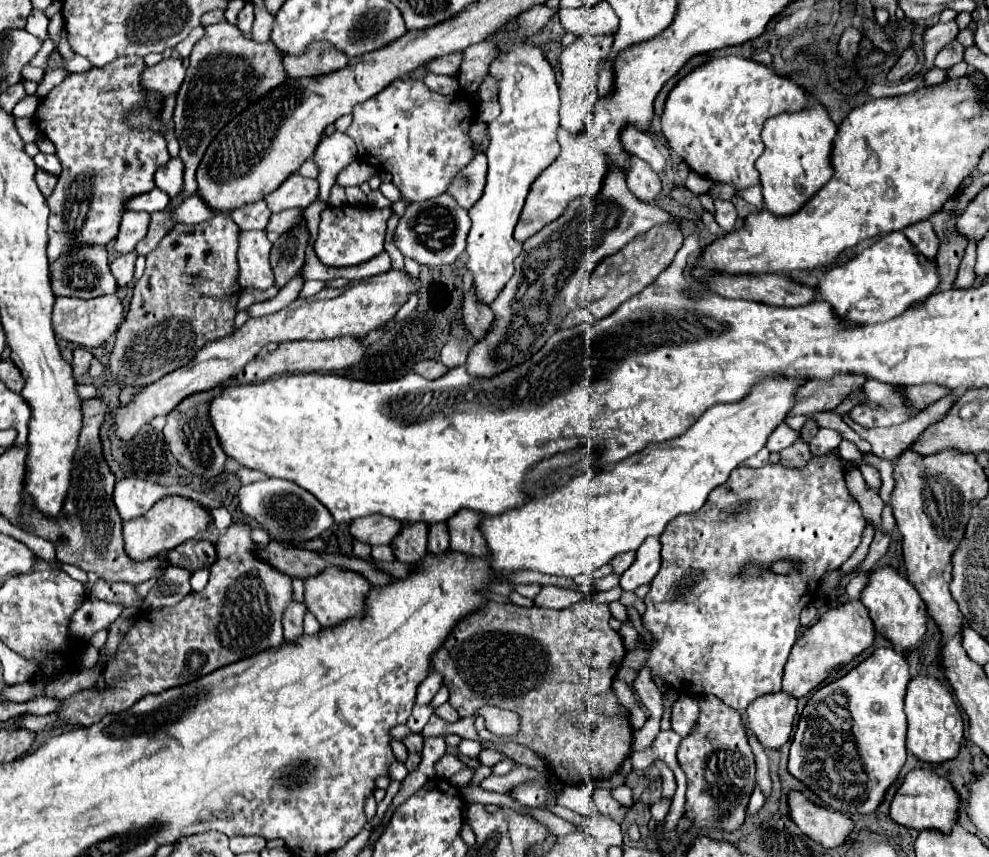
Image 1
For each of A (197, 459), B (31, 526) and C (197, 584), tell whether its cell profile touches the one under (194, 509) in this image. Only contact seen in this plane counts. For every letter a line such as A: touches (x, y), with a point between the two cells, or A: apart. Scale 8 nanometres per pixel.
A: apart
B: touches (128, 554)
C: apart

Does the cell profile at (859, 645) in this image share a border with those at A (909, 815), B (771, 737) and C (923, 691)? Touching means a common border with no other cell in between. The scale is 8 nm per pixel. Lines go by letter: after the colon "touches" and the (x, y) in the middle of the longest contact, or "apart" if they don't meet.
A: apart
B: touches (789, 693)
C: apart

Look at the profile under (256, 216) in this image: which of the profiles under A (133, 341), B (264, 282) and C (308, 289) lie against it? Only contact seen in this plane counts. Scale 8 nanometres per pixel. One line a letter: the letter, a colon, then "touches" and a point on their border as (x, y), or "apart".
A: touches (233, 221)
B: touches (253, 230)
C: apart

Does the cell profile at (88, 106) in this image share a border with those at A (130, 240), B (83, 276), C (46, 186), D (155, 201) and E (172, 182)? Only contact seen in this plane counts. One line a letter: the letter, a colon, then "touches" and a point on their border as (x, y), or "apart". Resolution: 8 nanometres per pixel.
A: touches (119, 224)
B: touches (75, 248)
C: touches (54, 187)
D: touches (138, 194)
E: touches (156, 171)

